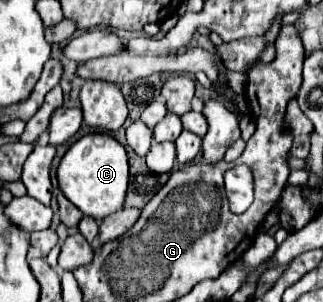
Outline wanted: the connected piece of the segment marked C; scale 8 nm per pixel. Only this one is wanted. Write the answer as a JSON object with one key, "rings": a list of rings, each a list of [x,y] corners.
{"rings":[[[104,132],[86,134],[66,150],[66,154],[58,164],[56,178],[60,190],[76,208],[82,210],[86,216],[94,216],[94,220],[100,222],[102,218],[114,214],[118,208],[124,206],[126,188],[128,188],[126,150],[110,134]]]}

